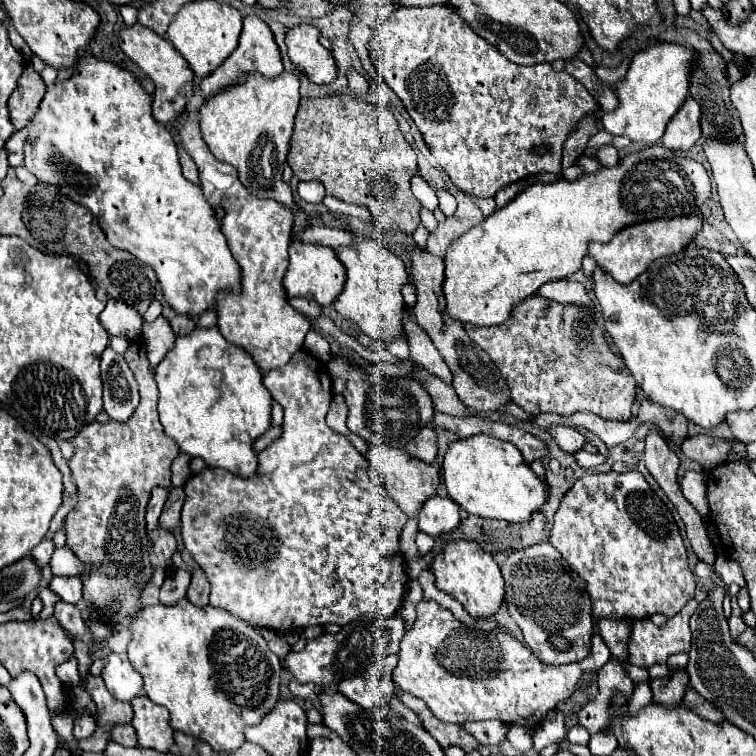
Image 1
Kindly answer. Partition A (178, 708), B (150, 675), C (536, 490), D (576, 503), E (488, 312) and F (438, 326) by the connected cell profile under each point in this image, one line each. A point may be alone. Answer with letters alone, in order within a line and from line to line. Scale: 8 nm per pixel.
A B
C
D
E
F

